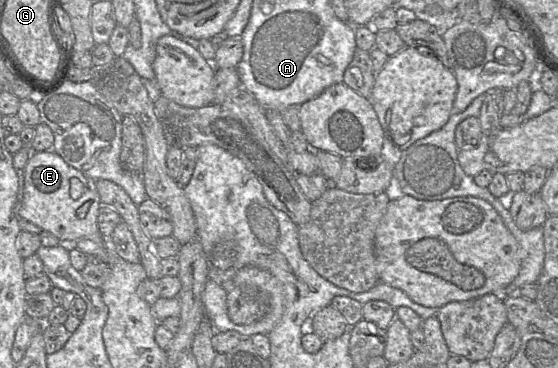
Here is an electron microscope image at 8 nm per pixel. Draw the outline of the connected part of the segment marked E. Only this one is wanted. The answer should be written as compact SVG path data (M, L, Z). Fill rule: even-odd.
M53 149L32 152L25 168L23 196L17 199L17 215L48 231L60 240L60 244L72 245L79 239L89 239L110 248L110 239L103 238L97 225L101 205L100 196L94 184L83 172L70 166ZM85 202L92 204L85 217L79 218L77 209Z

